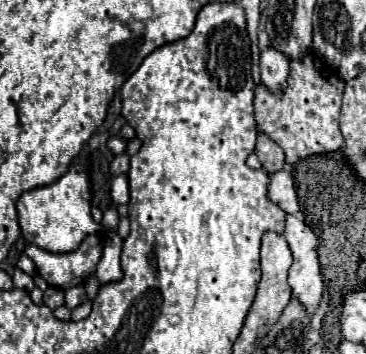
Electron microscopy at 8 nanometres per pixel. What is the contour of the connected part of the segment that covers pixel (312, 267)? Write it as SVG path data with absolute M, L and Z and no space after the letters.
M286 216L284 238L292 250L294 264L288 272L292 294L312 312L322 298L324 282L318 262L318 236L296 216Z

